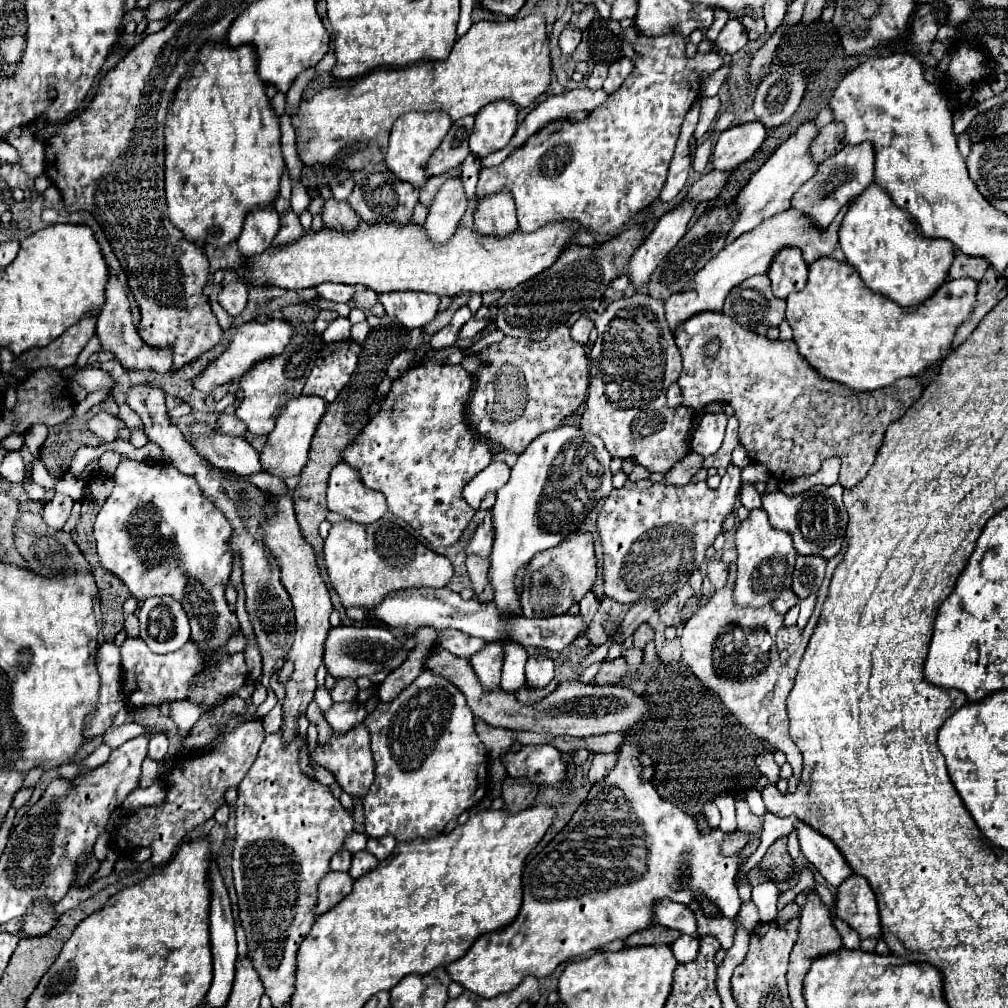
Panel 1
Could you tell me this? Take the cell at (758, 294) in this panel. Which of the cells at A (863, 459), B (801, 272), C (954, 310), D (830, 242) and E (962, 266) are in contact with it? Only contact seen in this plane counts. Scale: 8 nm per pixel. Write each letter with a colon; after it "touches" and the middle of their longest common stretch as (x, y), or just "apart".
A: touches (741, 325)
B: touches (772, 289)
C: touches (785, 308)
D: touches (738, 285)
E: apart

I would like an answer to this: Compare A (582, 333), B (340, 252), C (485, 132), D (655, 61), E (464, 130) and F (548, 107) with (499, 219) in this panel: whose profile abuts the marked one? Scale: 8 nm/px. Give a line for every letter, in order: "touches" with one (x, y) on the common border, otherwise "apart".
A: apart
B: touches (493, 236)
C: apart
D: touches (512, 200)
E: apart
F: apart

